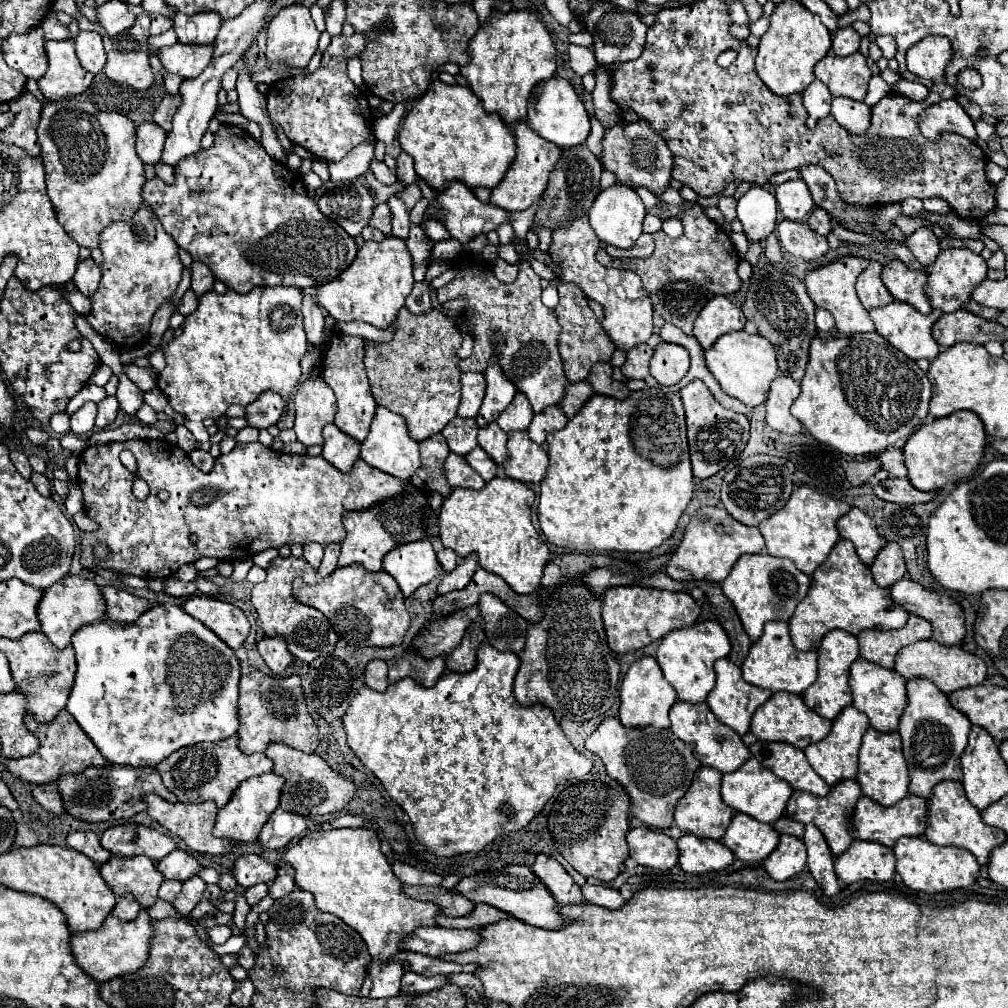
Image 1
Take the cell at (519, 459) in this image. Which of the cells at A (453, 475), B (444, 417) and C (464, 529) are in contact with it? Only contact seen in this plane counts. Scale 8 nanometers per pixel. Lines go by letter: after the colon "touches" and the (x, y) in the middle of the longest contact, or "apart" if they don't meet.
A: apart
B: apart
C: touches (517, 480)

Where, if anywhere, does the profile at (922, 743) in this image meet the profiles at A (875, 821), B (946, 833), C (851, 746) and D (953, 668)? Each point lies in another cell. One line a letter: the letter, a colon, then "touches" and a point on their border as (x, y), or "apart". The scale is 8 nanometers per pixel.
A: touches (918, 796)
B: touches (940, 782)
C: apart
D: touches (931, 683)

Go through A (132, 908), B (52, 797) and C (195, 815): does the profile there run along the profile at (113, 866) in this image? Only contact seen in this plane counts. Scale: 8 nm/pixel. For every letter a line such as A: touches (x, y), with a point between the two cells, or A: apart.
A: touches (132, 896)
B: apart
C: apart

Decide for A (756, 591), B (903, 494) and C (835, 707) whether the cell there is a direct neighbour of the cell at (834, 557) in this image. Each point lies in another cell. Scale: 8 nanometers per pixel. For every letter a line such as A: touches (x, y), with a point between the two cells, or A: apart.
A: touches (802, 599)
B: apart
C: touches (832, 630)

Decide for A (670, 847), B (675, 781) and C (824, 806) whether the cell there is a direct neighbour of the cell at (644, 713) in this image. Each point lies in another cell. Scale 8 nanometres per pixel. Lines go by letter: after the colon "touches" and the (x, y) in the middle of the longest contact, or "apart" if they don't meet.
A: apart
B: touches (641, 727)
C: apart

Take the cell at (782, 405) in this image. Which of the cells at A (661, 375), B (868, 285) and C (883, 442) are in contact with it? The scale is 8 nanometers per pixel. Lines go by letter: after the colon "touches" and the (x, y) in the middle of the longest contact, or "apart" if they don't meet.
A: apart
B: apart
C: touches (792, 413)

